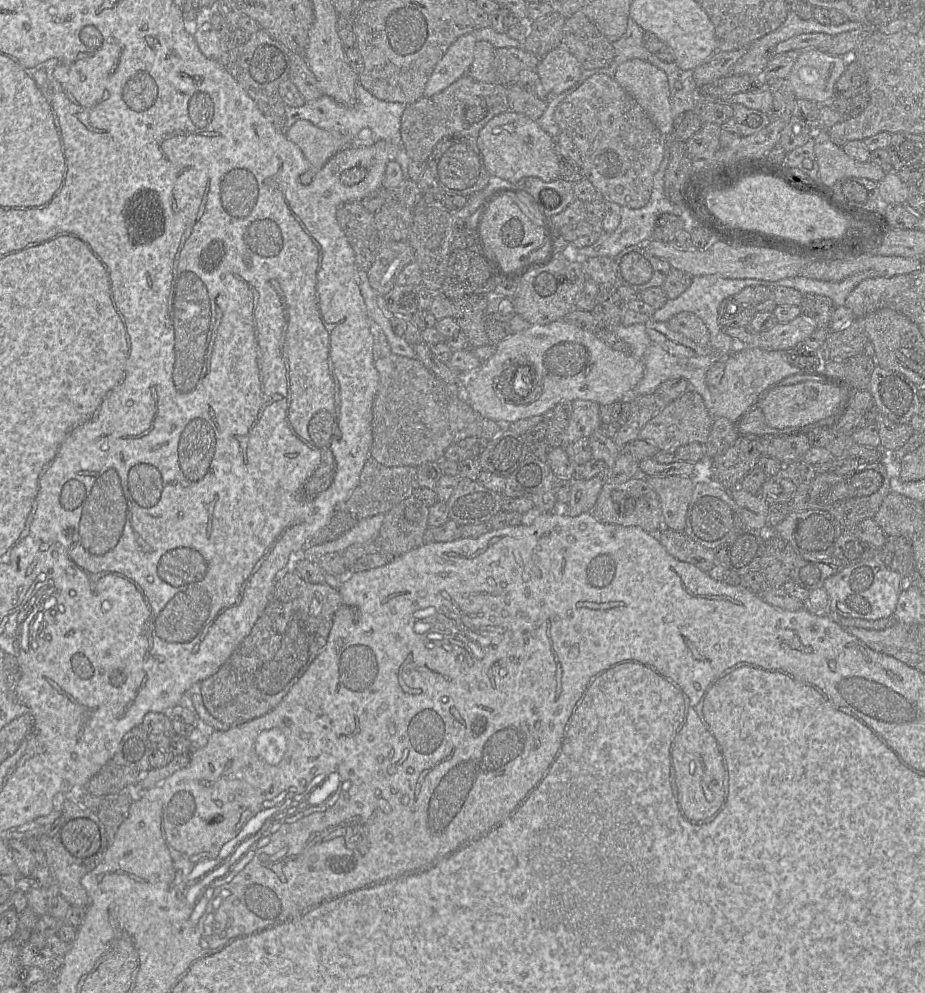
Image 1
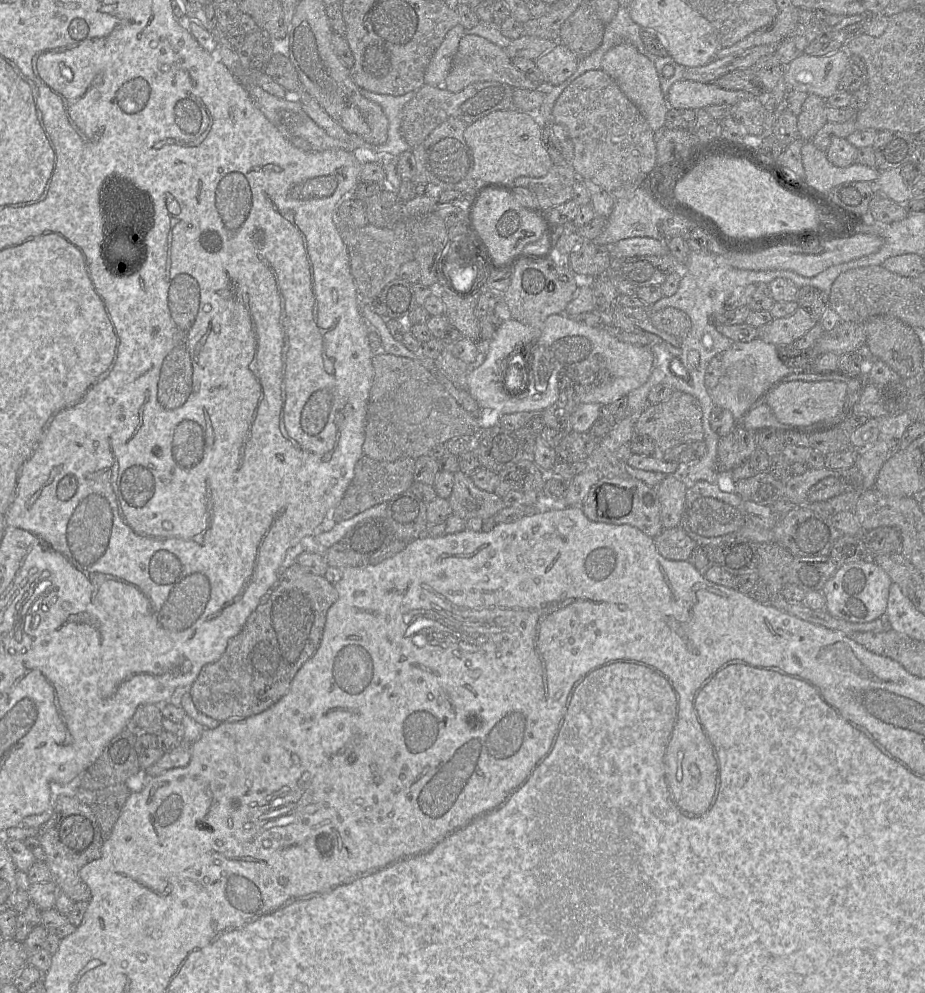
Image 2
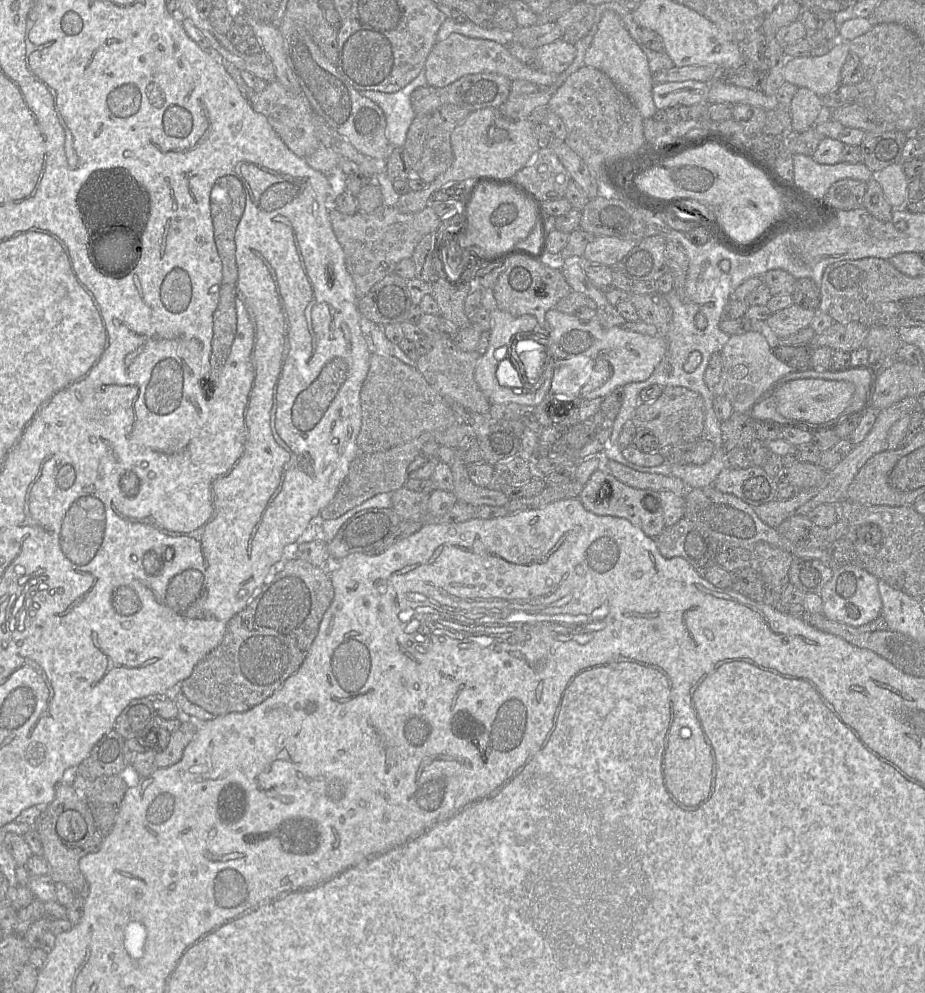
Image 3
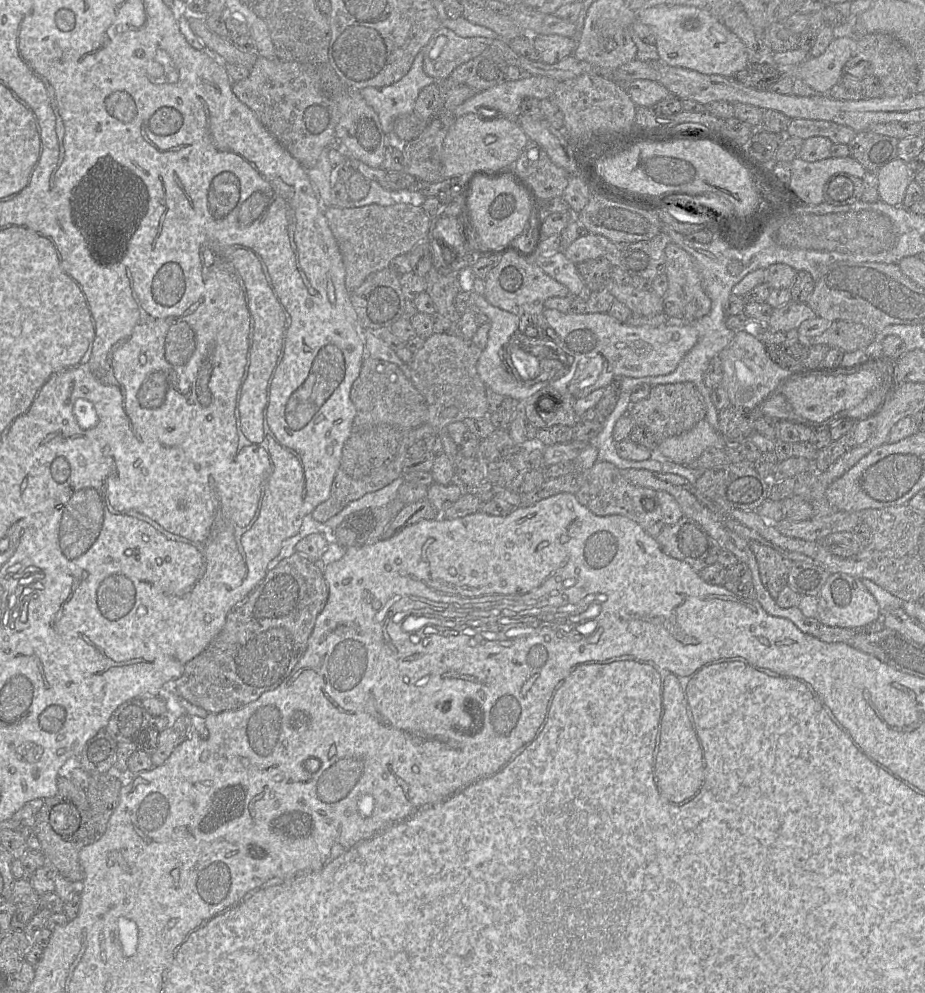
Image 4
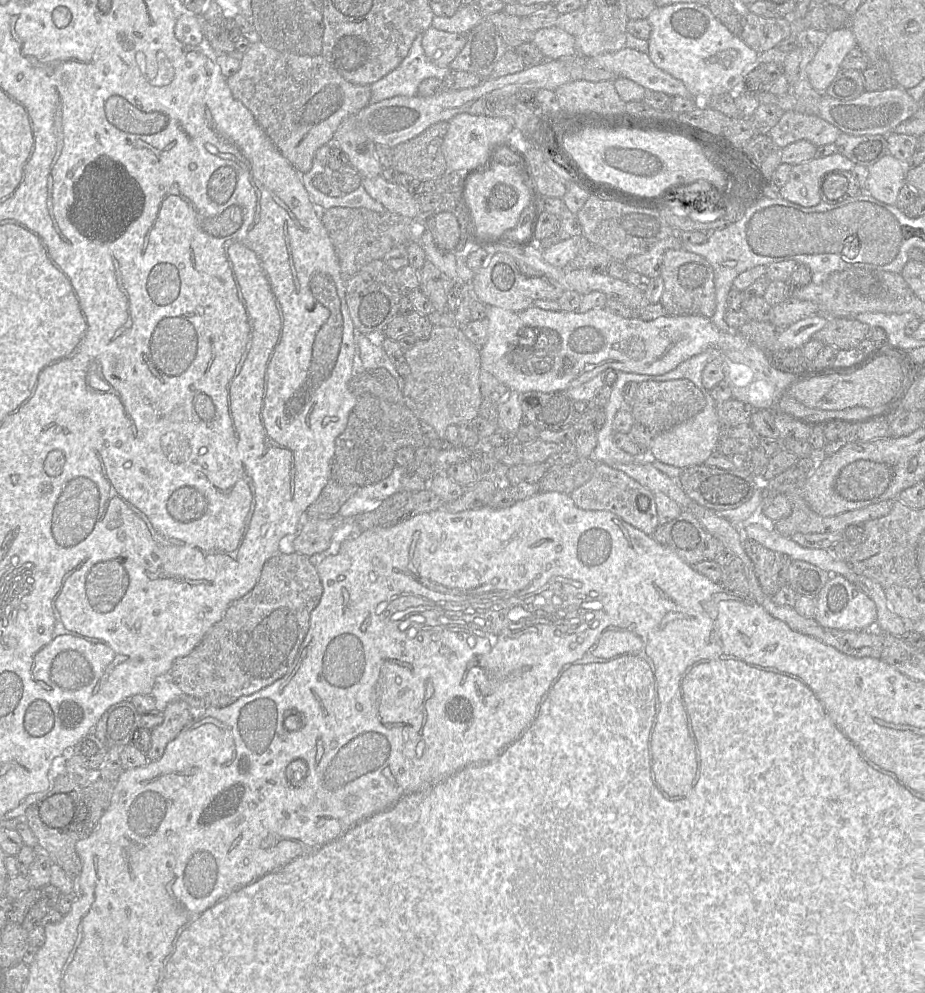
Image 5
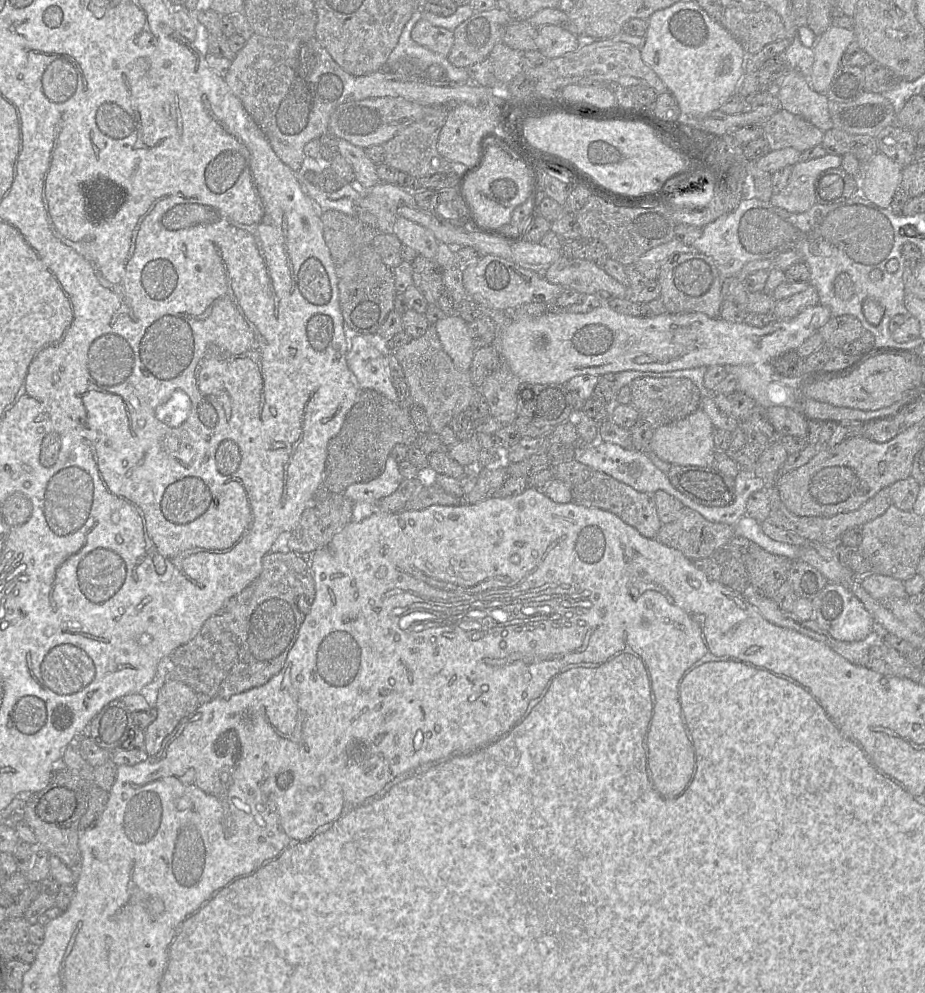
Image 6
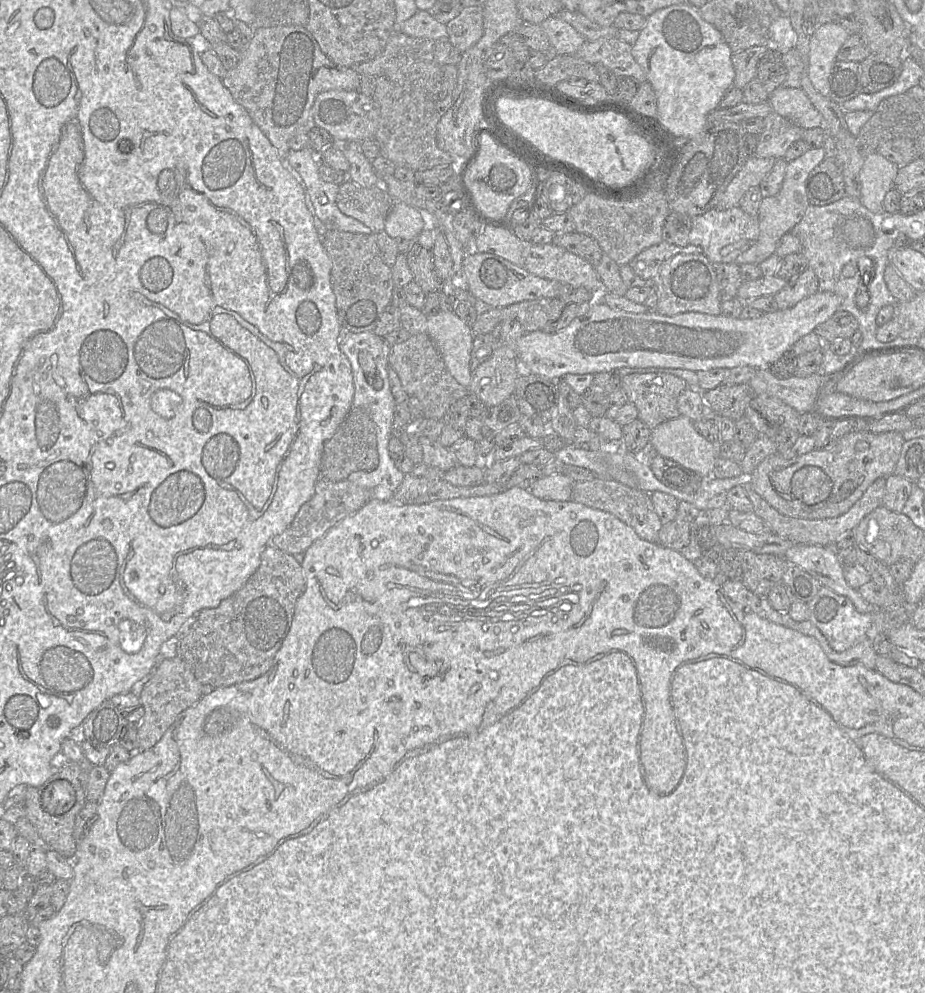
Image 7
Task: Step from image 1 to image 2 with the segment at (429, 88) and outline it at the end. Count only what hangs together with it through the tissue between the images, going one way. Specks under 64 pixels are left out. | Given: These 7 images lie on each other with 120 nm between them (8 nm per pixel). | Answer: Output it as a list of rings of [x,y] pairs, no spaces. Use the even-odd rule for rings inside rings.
[[[459,24],[447,32],[425,70],[425,84],[434,87],[443,86],[451,70],[452,60],[458,50],[459,42],[464,35],[467,35],[466,29]]]

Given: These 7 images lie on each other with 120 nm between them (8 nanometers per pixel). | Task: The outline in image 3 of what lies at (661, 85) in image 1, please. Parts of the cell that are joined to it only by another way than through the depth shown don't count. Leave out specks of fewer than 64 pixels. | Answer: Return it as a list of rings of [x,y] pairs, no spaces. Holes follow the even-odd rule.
[[[606,10],[597,24],[597,31],[584,58],[585,65],[604,72],[635,104],[644,119],[653,118],[658,110],[653,102],[653,73],[647,56],[633,40],[620,16]]]

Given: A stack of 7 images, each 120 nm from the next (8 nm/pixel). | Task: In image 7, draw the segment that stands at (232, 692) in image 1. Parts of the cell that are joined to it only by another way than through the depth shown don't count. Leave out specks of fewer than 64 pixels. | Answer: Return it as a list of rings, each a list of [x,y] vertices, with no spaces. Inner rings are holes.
[[[273,545],[266,546],[260,556],[260,566],[240,590],[222,600],[217,607],[197,613],[188,632],[181,634],[173,643],[175,655],[191,668],[202,685],[214,688],[251,681],[264,675],[272,667],[275,655],[289,632],[296,602],[305,588],[303,568],[293,555]]]

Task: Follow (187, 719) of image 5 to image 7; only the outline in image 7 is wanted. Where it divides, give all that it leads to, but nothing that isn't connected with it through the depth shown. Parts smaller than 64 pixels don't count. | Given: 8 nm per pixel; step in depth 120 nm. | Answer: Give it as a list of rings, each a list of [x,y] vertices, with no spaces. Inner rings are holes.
[[[173,655],[160,659],[151,675],[141,683],[139,690],[140,706],[144,709],[143,720],[137,729],[139,750],[152,748],[179,714],[196,704],[202,696],[202,684],[180,657]]]

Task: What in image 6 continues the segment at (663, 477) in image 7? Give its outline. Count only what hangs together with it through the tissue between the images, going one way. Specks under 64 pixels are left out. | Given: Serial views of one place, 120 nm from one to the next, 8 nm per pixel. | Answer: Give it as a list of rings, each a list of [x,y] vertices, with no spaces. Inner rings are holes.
[[[672,464],[667,477],[675,489],[702,506],[728,506],[736,497],[735,479],[715,468]]]

